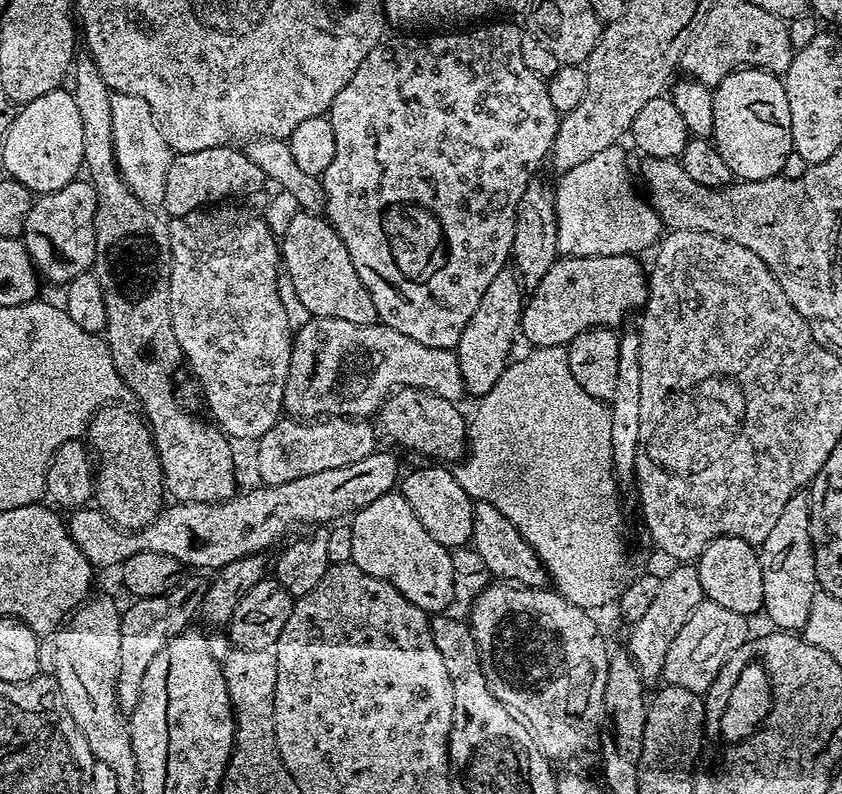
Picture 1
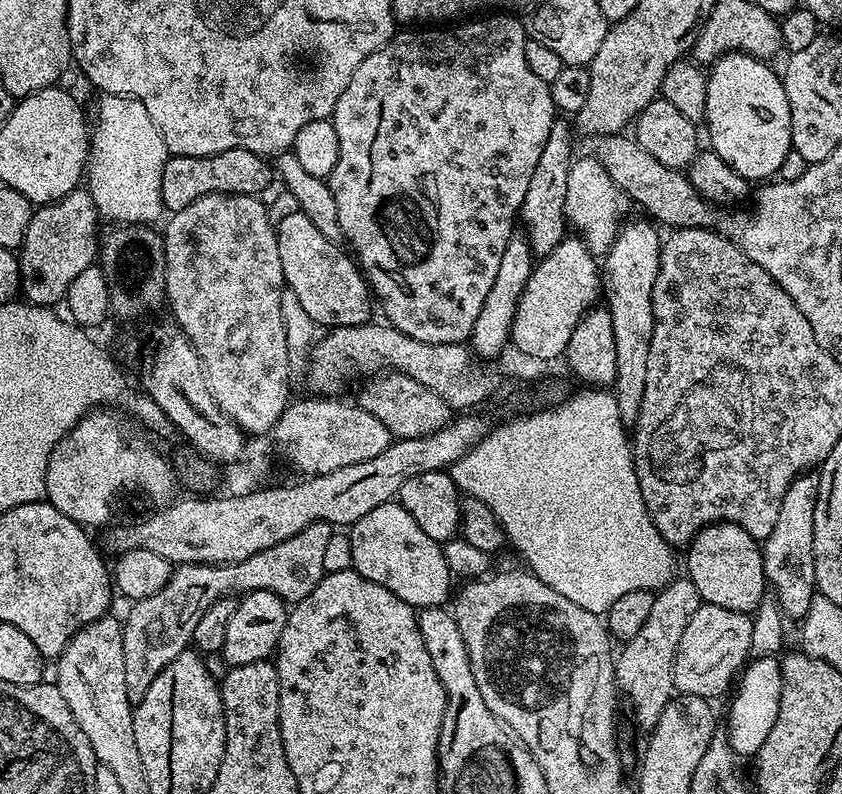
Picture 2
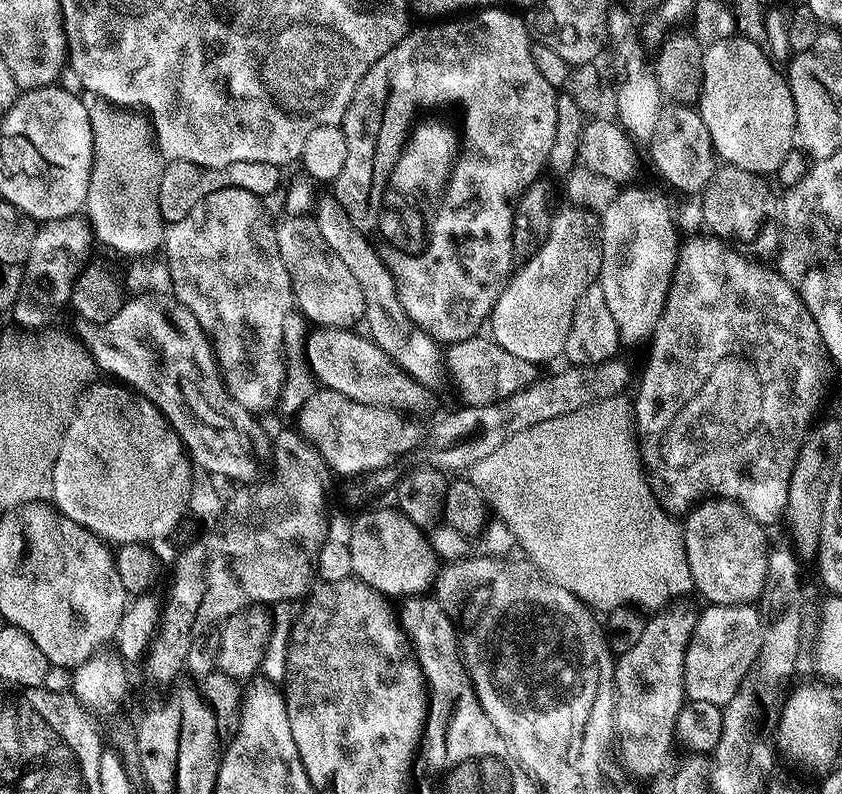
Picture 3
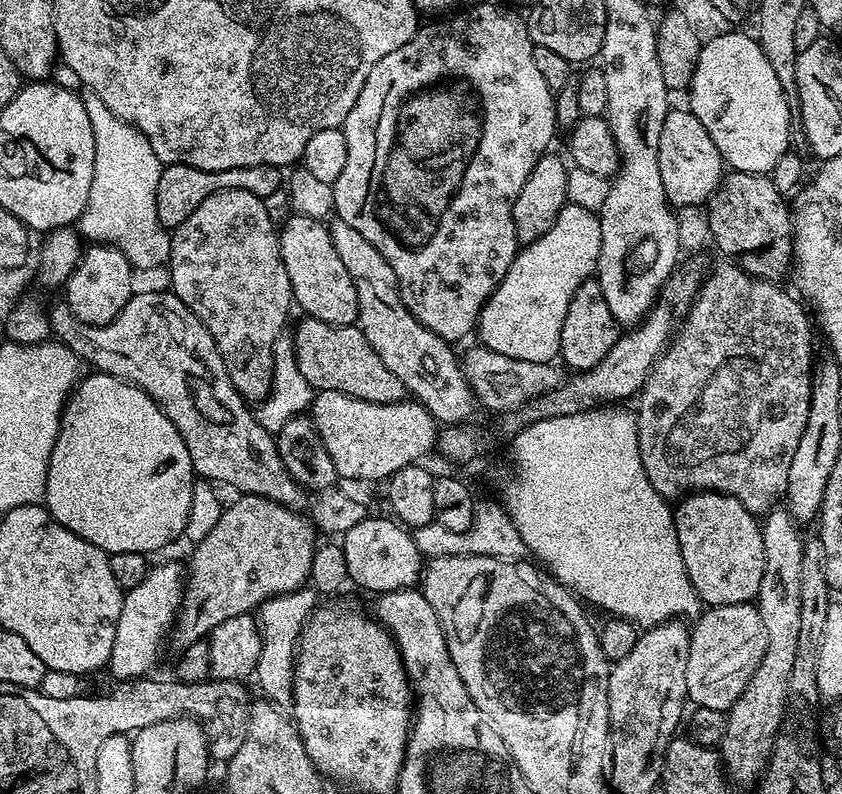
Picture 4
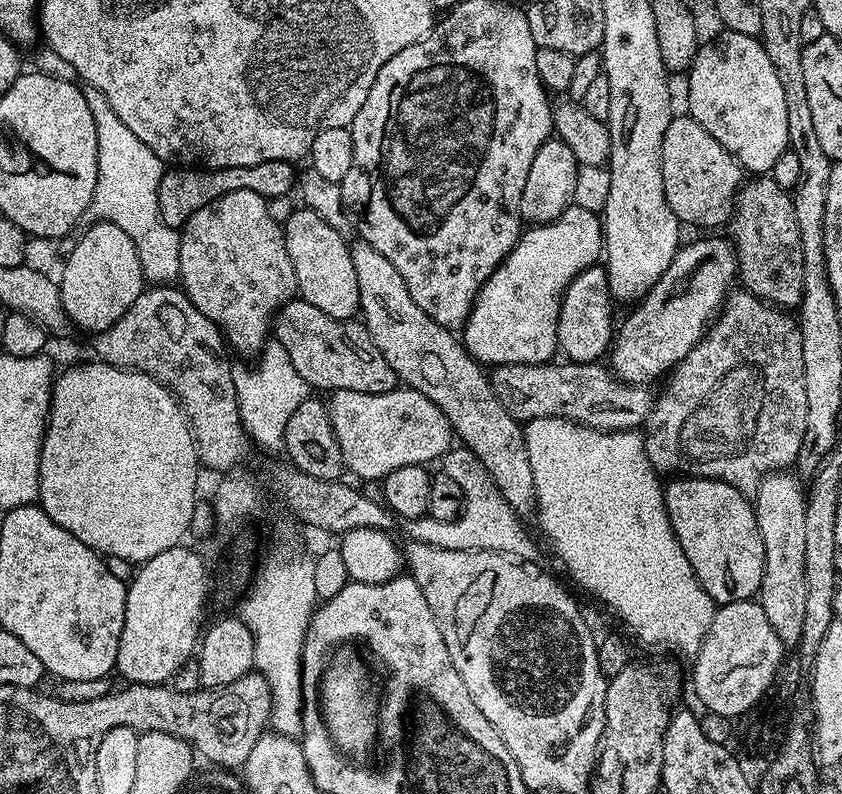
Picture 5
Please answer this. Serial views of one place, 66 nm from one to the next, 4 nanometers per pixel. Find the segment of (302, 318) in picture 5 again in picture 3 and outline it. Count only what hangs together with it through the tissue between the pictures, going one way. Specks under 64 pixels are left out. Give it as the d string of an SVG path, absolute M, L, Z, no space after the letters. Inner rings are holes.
M316 326L311 330L304 344L308 355L306 368L316 377L319 387L346 394L346 398L362 402L362 406L391 409L400 414L424 412L431 406L433 393L430 389L406 374L406 370L398 367L367 335L355 336L355 331L346 328Z

